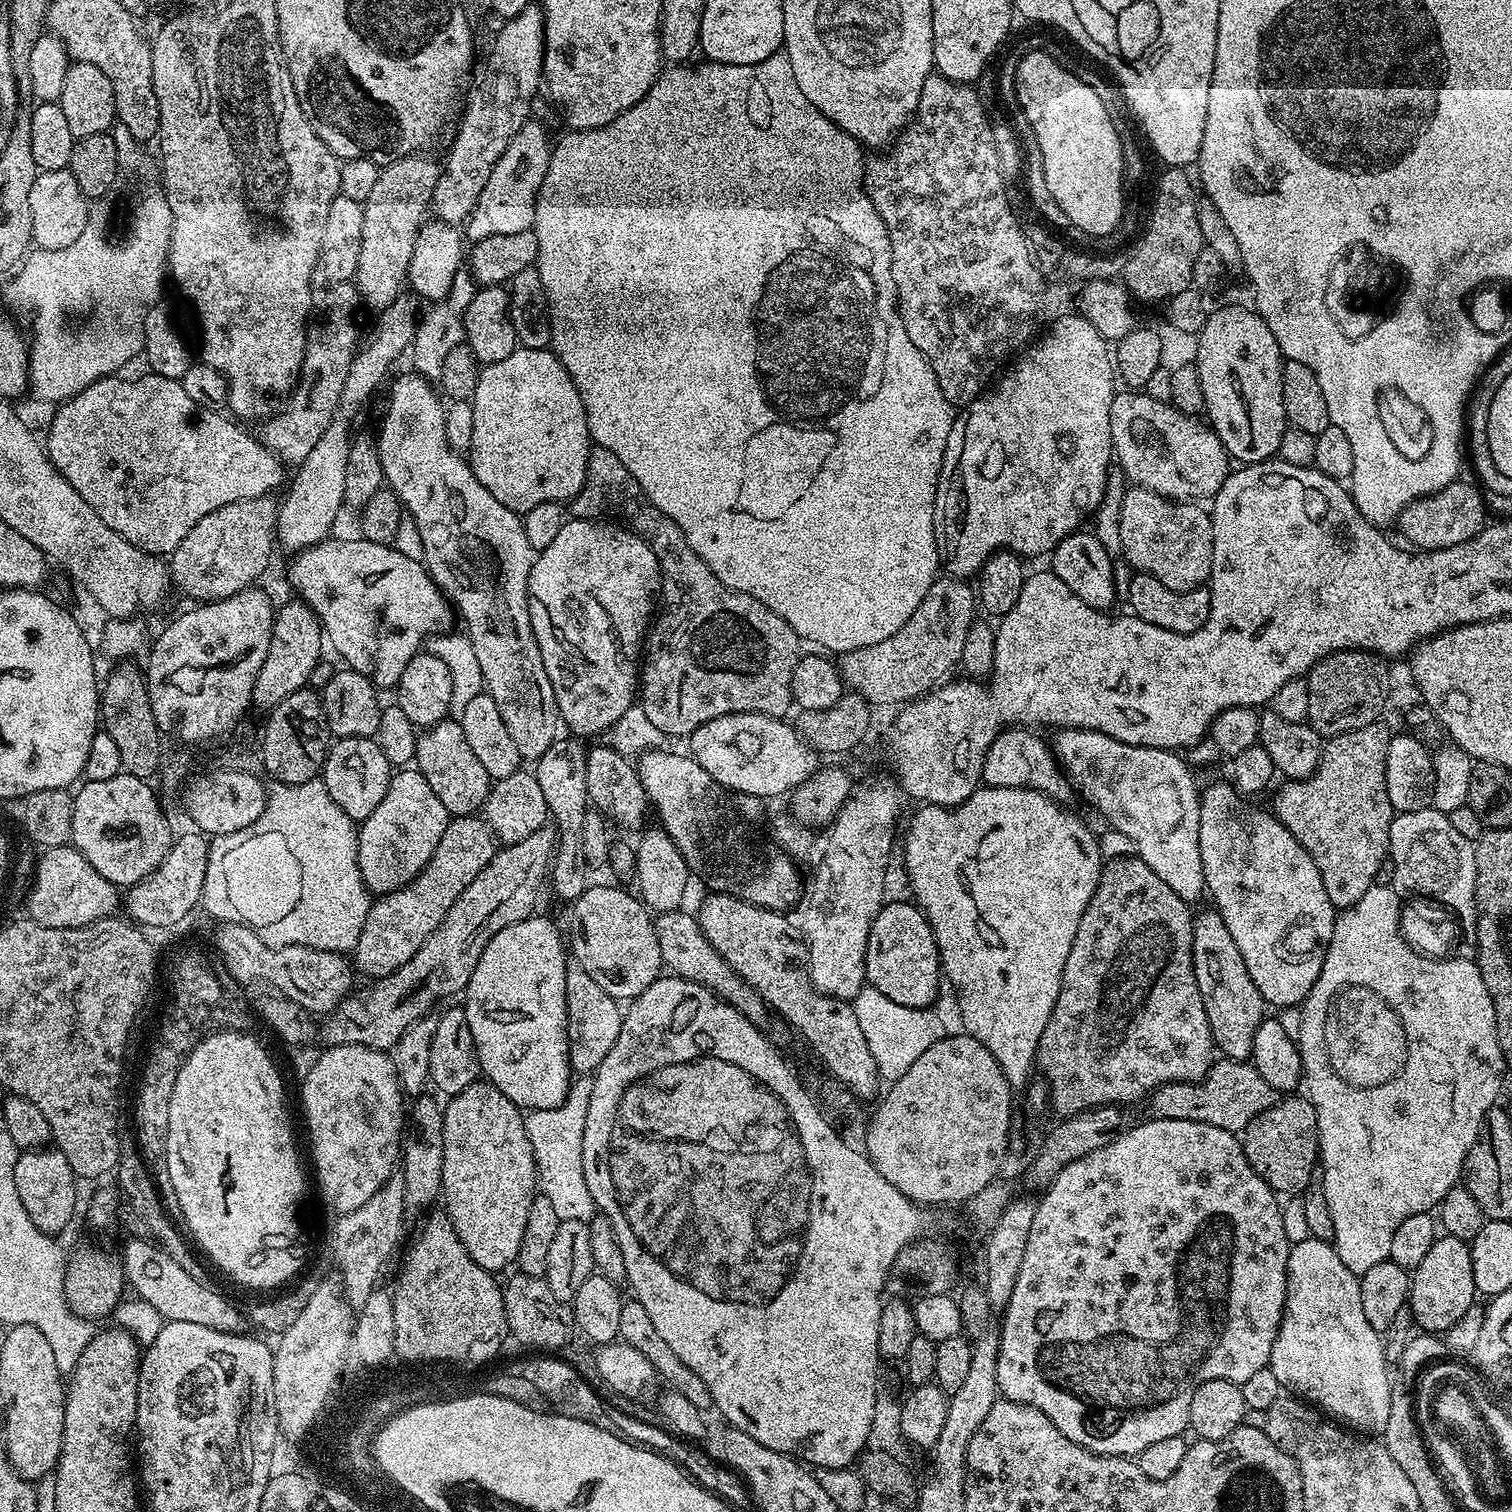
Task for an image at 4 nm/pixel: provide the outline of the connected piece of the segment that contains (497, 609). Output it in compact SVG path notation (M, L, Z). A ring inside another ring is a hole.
M408 370L405 376L400 376L392 384L392 389L388 392L388 405L384 408L384 421L380 424L380 433L374 436L374 443L380 461L382 462L382 470L387 487L393 490L400 499L400 503L406 509L407 515L418 526L418 534L422 534L422 550L424 551L423 565L427 568L432 580L437 588L448 597L453 609L464 619L466 635L470 643L473 644L475 657L478 658L479 665L484 675L484 688L489 696L494 698L494 702L498 706L498 714L502 714L502 722L506 722L506 730L510 734L514 746L518 746L518 754L521 761L535 762L540 759L543 752L548 751L553 744L557 743L556 727L561 727L560 711L556 705L554 698L554 686L550 686L550 678L546 674L546 666L542 662L542 650L538 650L538 642L534 638L534 630L530 622L530 614L528 613L528 579L530 578L530 570L534 559L534 549L530 546L530 541L526 539L526 530L524 529L524 521L517 513L511 512L506 506L502 506L502 502L498 502L498 498L494 498L494 494L490 494L490 490L486 490L486 486L482 486L482 482L478 482L472 473L472 466L467 459L457 449L451 448L446 438L446 422L444 421L445 401L440 401L437 389L433 387L429 381L425 380L419 372Z

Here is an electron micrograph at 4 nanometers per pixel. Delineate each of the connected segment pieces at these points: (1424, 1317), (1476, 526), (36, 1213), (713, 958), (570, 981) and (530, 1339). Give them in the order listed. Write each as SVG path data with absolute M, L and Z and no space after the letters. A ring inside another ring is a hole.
M1447 1234L1437 1235L1434 1246L1430 1246L1430 1251L1426 1253L1426 1258L1422 1258L1422 1262L1418 1262L1416 1268L1411 1269L1410 1272L1410 1287L1408 1289L1408 1305L1413 1310L1413 1318L1415 1320L1415 1327L1424 1334L1444 1334L1447 1333L1450 1326L1454 1326L1454 1322L1458 1322L1458 1318L1462 1318L1462 1314L1466 1314L1466 1310L1470 1310L1478 1300L1478 1293L1474 1286L1474 1266L1472 1265L1472 1249L1469 1241L1459 1240Z
M1457 478L1442 490L1422 496L1400 511L1398 529L1413 544L1413 549L1437 552L1439 548L1458 546L1470 542L1486 527L1486 496L1475 483L1472 484L1467 484L1464 478Z
M24 1150L17 1155L14 1186L18 1186L18 1198L22 1198L22 1206L26 1214L30 1214L30 1222L42 1232L57 1234L71 1222L76 1212L78 1178L70 1170L70 1162L66 1162L59 1150L48 1151Z
M679 908L657 913L653 917L655 933L659 940L661 963L673 975L694 981L714 991L721 1000L734 1006L753 1024L764 1025L768 1016L770 1017L770 1012L763 998L714 950L701 929L699 919L693 913L690 915L684 911L685 909Z
M571 954L566 958L566 1018L568 1028L568 1065L573 1073L592 1074L610 1054L622 1030L624 1012L621 1005L598 982L582 970L582 964Z
M515 1275L503 1285L504 1309L511 1339L548 1354L555 1353L555 1348L566 1347L572 1340L572 1332L574 1336L577 1331L571 1307L565 1301L554 1298L547 1280L538 1276Z

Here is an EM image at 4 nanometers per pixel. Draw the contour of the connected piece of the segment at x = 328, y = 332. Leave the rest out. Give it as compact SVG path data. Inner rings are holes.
M336 282L328 287L332 288L325 290L324 297L322 297L321 300L319 297L319 299L315 301L312 309L308 331L306 332L306 342L308 344L304 347L304 357L300 363L300 374L297 379L296 386L290 393L290 401L292 400L292 405L290 405L285 412L277 411L275 414L267 417L267 419L259 425L259 428L261 427L260 432L258 431L258 439L260 443L267 446L267 448L270 449L270 451L273 452L280 461L288 466L299 466L299 464L301 464L301 462L303 462L306 458L306 454L310 454L310 450L314 450L314 446L318 442L318 438L322 438L322 434L326 434L326 426L330 426L330 422L336 417L336 411L338 410L340 399L342 398L342 386L346 386L346 374L350 374L350 362L354 359L358 351L358 340L356 344L356 311L361 311L362 308L360 291L356 289L355 283L352 282Z

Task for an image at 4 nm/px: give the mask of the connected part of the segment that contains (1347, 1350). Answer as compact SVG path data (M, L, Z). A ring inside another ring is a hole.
M1308 1239L1288 1249L1288 1289L1278 1338L1270 1350L1268 1367L1274 1370L1281 1389L1319 1410L1325 1417L1339 1422L1345 1429L1372 1438L1383 1437L1386 1422L1390 1422L1392 1380L1390 1363L1385 1356L1385 1341L1381 1333L1366 1322L1362 1310L1360 1277L1342 1263L1335 1248L1327 1240Z

